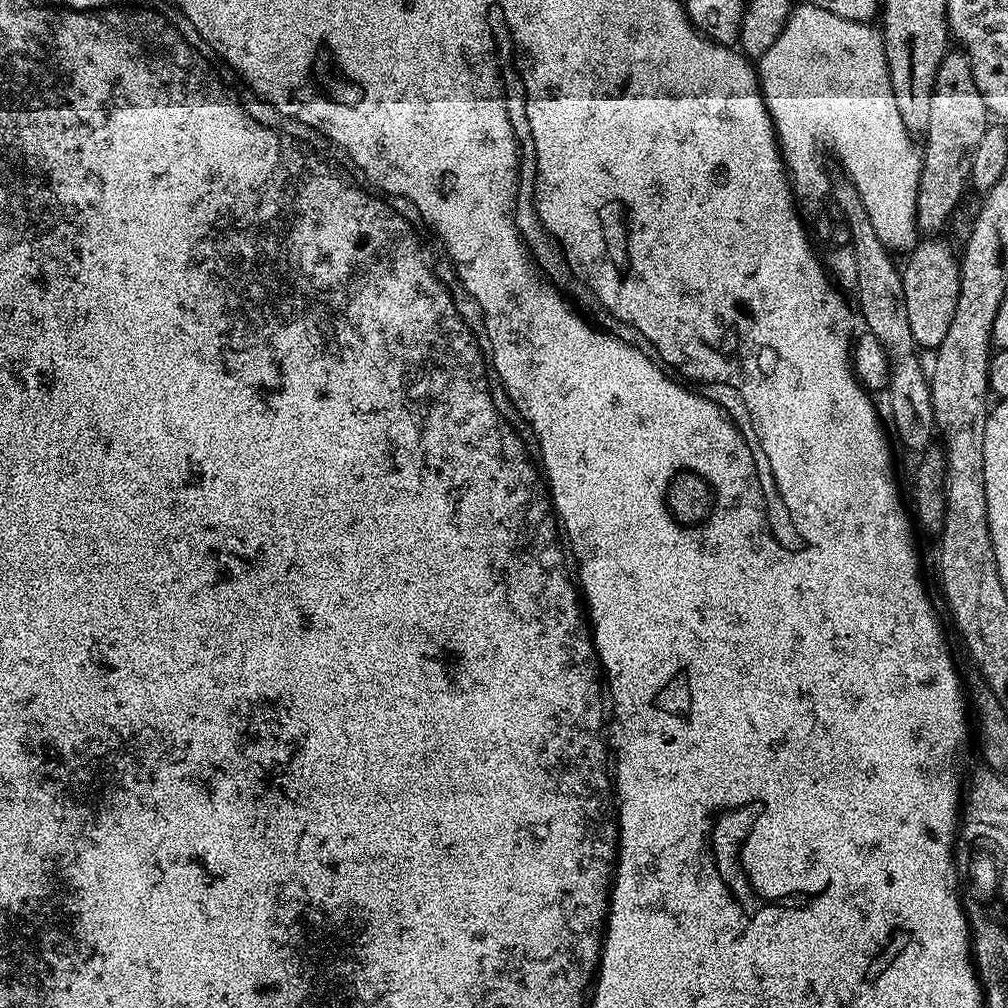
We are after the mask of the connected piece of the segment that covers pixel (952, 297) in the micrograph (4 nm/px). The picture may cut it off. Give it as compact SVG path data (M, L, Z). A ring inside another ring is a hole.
M924 238L916 247L907 253L904 268L902 266L902 286L905 292L906 318L910 318L910 334L914 342L921 349L935 350L946 338L946 330L950 330L950 321L954 319L954 310L958 306L958 294L960 293L960 260L958 252L951 248L940 238Z

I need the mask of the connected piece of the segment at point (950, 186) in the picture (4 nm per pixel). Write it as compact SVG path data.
M950 50L942 58L942 62L938 66L938 74L934 82L934 90L930 94L930 122L928 129L922 134L922 155L920 158L920 177L918 178L918 202L916 203L916 227L921 233L936 234L940 227L947 222L952 216L952 211L960 204L960 199L964 196L964 191L969 191L970 181L972 178L972 163L974 162L974 154L978 150L978 142L982 142L982 134L986 134L986 130L990 127L990 113L986 102L982 102L982 94L978 94L978 86L974 82L974 70L970 66L968 57L963 51Z

